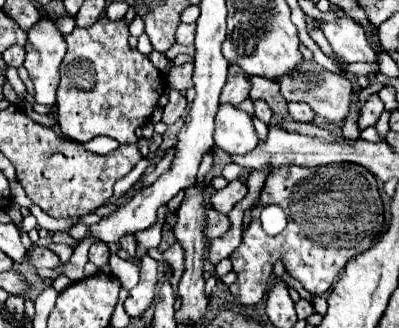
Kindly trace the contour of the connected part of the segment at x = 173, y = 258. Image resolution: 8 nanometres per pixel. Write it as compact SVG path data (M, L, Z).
M176 242L163 253L158 252L158 250L154 248L148 250L147 254L157 261L164 260L171 264L175 271L175 276L173 276L173 278L171 279L171 283L173 284L175 298L178 299L178 284L184 270L184 252L181 245Z

